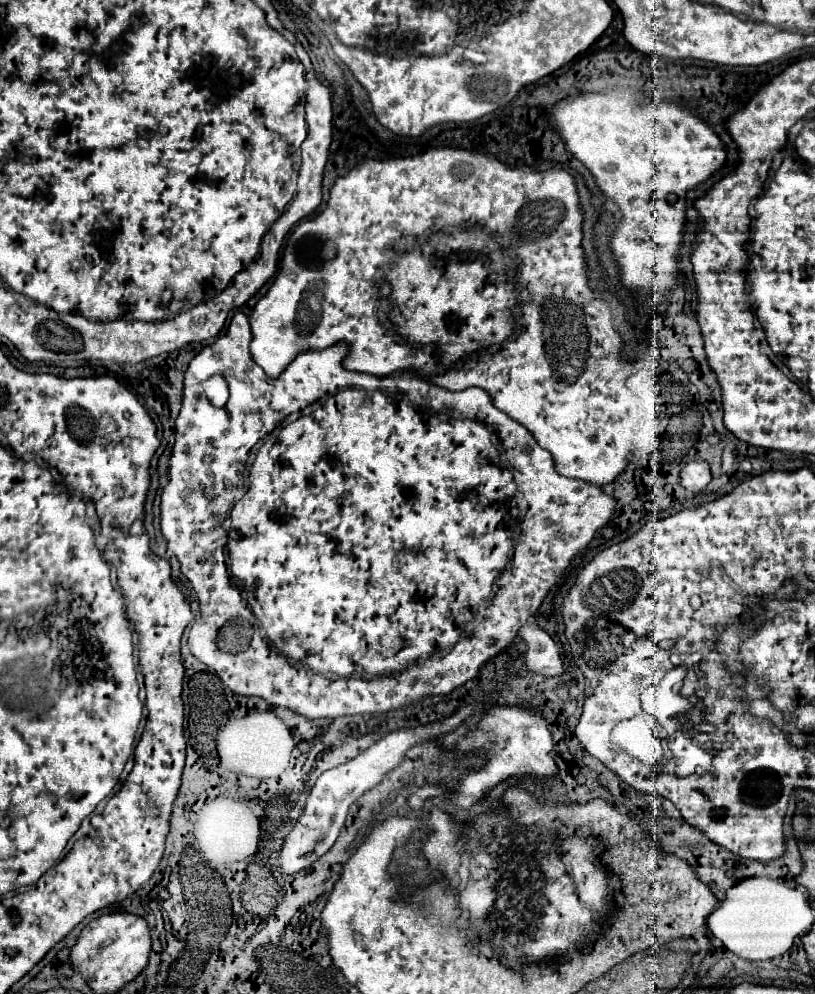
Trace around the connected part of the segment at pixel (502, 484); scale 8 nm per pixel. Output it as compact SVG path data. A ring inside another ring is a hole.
M235 312L235 316L233 316L233 320L231 320L231 328L229 328L229 330L227 330L227 334L225 334L225 336L221 336L221 338L217 338L217 342L213 342L213 344L209 344L209 346L205 346L205 348L203 348L203 350L201 350L201 352L199 352L199 354L197 354L197 356L195 356L195 358L193 358L193 360L191 360L191 362L189 362L189 368L187 368L187 370L185 370L185 382L183 382L183 404L181 404L181 412L179 412L179 416L177 416L177 420L175 420L175 446L173 446L173 452L171 452L171 458L169 458L169 482L167 482L167 486L165 486L165 488L163 488L163 494L161 494L161 534L163 534L163 538L165 538L165 540L167 540L167 550L169 550L169 552L173 552L173 554L175 554L175 556L177 556L177 558L179 558L179 562L181 562L181 574L185 574L185 576L187 576L187 580L189 580L189 582L191 582L191 586L193 586L193 590L195 590L195 594L197 594L197 598L199 598L199 606L201 606L201 616L199 616L199 618L197 618L197 620L195 620L195 624L193 624L193 626L191 626L191 630L189 630L189 650L191 650L191 654L193 654L193 656L195 656L195 658L197 658L197 660L201 660L201 662L203 662L203 664L207 664L207 666L209 666L209 668L213 668L213 670L215 670L215 672L217 672L217 676L219 676L219 678L221 678L221 680L223 680L223 684L225 684L225 686L229 686L229 688L231 688L231 690L233 690L233 692L235 692L235 694L241 694L241 696L257 696L257 698L263 698L263 700L265 700L265 702L267 702L267 704L271 704L271 706L281 706L281 708L289 708L289 710L291 710L291 712L295 712L295 714L299 714L299 716L303 716L303 718L309 718L309 720L319 720L319 718L339 718L339 716L353 716L353 714L385 714L385 712L389 712L389 710L401 710L401 708L407 708L407 706L413 706L413 704L417 704L417 702L421 702L421 700L423 700L423 698L427 698L427 696L447 696L447 694L451 694L451 692L453 692L453 690L455 690L455 688L457 688L457 686L463 686L463 684L465 684L465 682L467 682L467 680L473 680L473 678L477 678L477 674L479 674L479 670L481 670L481 666L483 666L483 664L485 664L485 662L489 662L489 660L491 660L491 658L495 658L495 656L497 656L497 654L499 654L499 652L503 652L503 650L505 650L505 648L507 648L507 646L509 646L509 644L511 644L511 642L513 642L513 640L515 640L515 638L517 638L517 630L519 630L519 628L521 628L521 626L523 626L523 624L525 624L525 622L527 622L527 620L529 620L529 618L533 618L533 616L535 616L535 612L537 612L537 610L539 610L539 606L541 606L541 604L543 604L543 600L545 600L545 596L547 596L547 594L549 594L549 590L551 590L551 588L553 588L553 586L555 586L555 584L557 584L557 582L559 582L559 580L561 580L561 576L563 576L563 574L565 574L565 572L567 572L567 568L569 568L569 564L571 564L571 560L573 560L573 558L575 558L575 556L577 556L577 554L581 554L581 552L583 552L583 550L585 550L585 548L587 548L587 546L589 546L589 542L591 542L591 540L593 540L593 536L595 536L595 532L597 532L597 530L599 530L599 528L603 528L603 526L607 526L607 524L609 524L609 522L611 522L611 518L613 518L613 514L615 514L615 500L613 500L613 498L611 498L611 496L607 496L607 494L605 494L605 492L603 492L603 490L601 490L601 488L599 488L599 486L597 486L597 484L591 484L591 482L585 482L585 480L575 480L575 478L565 478L565 476L561 476L561 474L559 474L559 472L557 472L557 470L555 470L555 464L553 464L553 460L551 460L551 454L549 454L549 452L547 452L547 450L543 450L543 448L541 448L541 446L539 446L539 444L537 444L537 440L535 440L535 438L533 438L533 436L531 436L531 432L529 432L529 430L527 430L527 428L525 428L525 426L521 426L521 424L519 424L519 422L515 422L515 420L513 420L513 418L511 418L511 416L507 416L507 414L505 414L505 412L501 412L501 410L499 410L499 408L497 408L497 406L495 406L495 404L493 404L493 398L491 398L491 396L489 396L489 392L485 392L485 390L483 390L483 388L465 388L465 390L459 390L459 392L451 392L451 390L447 390L447 388L439 388L439 386L435 386L435 384L431 384L431 382L429 382L429 380L423 380L423 376L417 376L417 374L415 374L415 372L411 372L411 370L399 370L399 372L393 372L393 374L389 374L389 376L371 376L371 374L359 374L359 372L351 372L351 370L347 370L347 368L345 368L345 366L343 366L343 360L345 360L345 358L347 358L347 354L349 354L349 344L343 344L343 342L339 342L339 344L333 344L333 346L329 346L329 348L325 348L325 350L305 350L305 352L299 352L299 354L297 354L297 356L295 356L295 358L293 358L293 362L291 362L291 364L289 364L289 366L287 366L287 368L285 368L285 370L283 370L283 374L281 374L281 376L279 376L279 378L269 378L269 376L267 376L267 374L265 374L265 372L263 372L263 370L261 370L261 368L259 368L259 366L257 366L257 364L255 364L255 362L253 362L253 358L251 358L251 352L249 352L249 344L251 344L251 340L253 340L253 336L251 336L251 328L249 328L249 318L247 318L247 316L245 316L245 314L243 314L243 312ZM215 374L221 374L221 376L223 376L223 378L225 378L225 382L227 382L227 386L229 386L229 402L227 402L227 404L225 404L225 408L215 408L215 406L211 406L211 404L209 404L209 400L207 400L207 396L205 396L205 392L203 392L203 388L201 388L201 382L205 382L205 380L209 380L209 378L211 378L211 376L215 376ZM321 398L327 398L327 400L325 400L325 402L323 402L323 404L319 404L319 406L317 406L317 408L315 408L315 410L313 410L313 412L311 412L311 414L309 414L309 416L301 416L301 418L297 418L297 420L295 420L295 422L291 422L291 424L287 424L287 426L281 426L281 428L277 428L277 430L275 430L275 432L273 432L273 434L271 434L271 436L269 436L269 438L267 438L267 440L265 440L265 444L263 444L263 446L261 446L261 448L259 448L259 452L257 452L257 454L255 454L255 460L253 460L253 462L251 462L251 466L249 466L249 476L247 476L247 480L249 480L249 488L247 488L247 492L245 492L245 496L243 496L243 478L241 478L241 476L243 476L243 470L245 470L245 468L243 468L243 464L247 464L247 460L249 460L249 454L251 454L251 452L253 452L253 448L255 448L255 444L257 444L257 442L259 442L259 440L261 440L261 438L263 438L263 436L267 436L267 434L269 434L269 432L271 432L271 430L273 430L273 428L275 428L275 426L277 426L277 424L279 424L279 422L281 422L281 420L283 420L283 418L285 418L285 416L289 416L289 414L293 414L293 412L299 412L299 410L301 410L301 408L305 408L305 406L309 406L309 404L313 404L313 402L317 402L317 400L321 400ZM415 402L417 402L417 404L419 404L419 406L423 406L423 404L425 404L425 402L427 402L427 406L431 406L431 408L433 408L433 410L451 410L451 414L453 414L453 416L457 416L457 418L453 418L453 416L451 416L451 414L447 414L447 412L437 412L437 414L435 414L435 412L427 412L427 410L423 410L423 408L419 408L419 406L415 406ZM231 504L235 504L235 506L233 506L233 510L231 510L231 530L229 530L229 528L228 528L228 519L229 519L229 511L230 511L230 508L231 508ZM514 514L519 514L519 517L520 517L520 519L521 519L521 520L522 520L522 521L521 521L521 522L522 522L522 523L521 523L521 524L519 524L519 522L517 522L517 520L515 520L515 516L514 516ZM483 602L489 602L489 606L487 606L487 614L485 614L485 618L483 618L483 620L481 620L481 622L479 622L479 624L477 624L477 628L475 628L475 634L473 634L473 636L471 636L471 638L463 638L463 640L459 640L459 638L461 638L461 636L463 636L463 626L465 626L465 624L471 624L471 622L473 622L473 618L475 618L475 616L473 616L473 612L475 612L475 610L477 610L477 606L479 606L479 604L483 604ZM263 634L265 634L265 636L267 636L267 638L269 638L269 642L271 642L271 644L267 644L267 642L265 642L265 640L263 640ZM319 674L323 674L323 676L337 676L337 678L355 678L355 676L357 676L357 678L363 678L363 676L377 676L377 678L379 678L379 676L381 676L381 678L379 678L379 680L327 680L327 678L323 678L323 676L319 676Z

